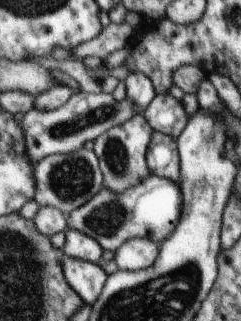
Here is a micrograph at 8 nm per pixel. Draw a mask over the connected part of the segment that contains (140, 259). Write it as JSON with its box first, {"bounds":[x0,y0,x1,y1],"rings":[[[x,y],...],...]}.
{"bounds":[116,237,161,271],"rings":[[[136,237],[127,240],[116,252],[116,264],[123,271],[139,271],[154,264],[161,244],[156,241]]]}

